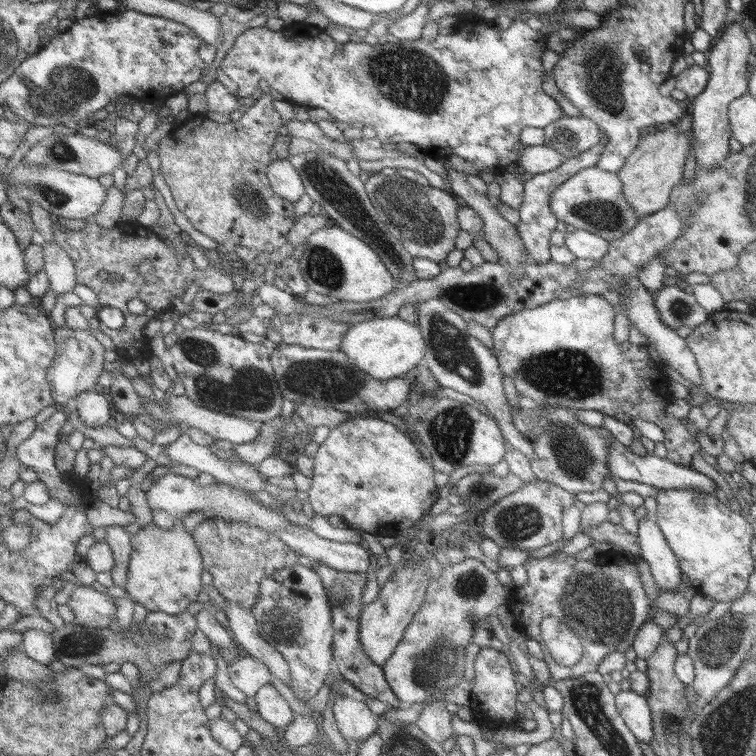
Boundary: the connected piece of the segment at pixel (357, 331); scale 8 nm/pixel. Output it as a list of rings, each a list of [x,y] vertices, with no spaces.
[[[395,315],[350,325],[342,341],[341,352],[358,371],[366,373],[370,379],[388,381],[402,377],[418,366],[426,352],[426,341],[416,324],[410,324]]]

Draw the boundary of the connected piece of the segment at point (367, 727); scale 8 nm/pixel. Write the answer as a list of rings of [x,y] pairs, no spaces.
[[[350,696],[336,699],[333,714],[344,740],[360,743],[377,732],[379,717],[368,709],[365,701]]]

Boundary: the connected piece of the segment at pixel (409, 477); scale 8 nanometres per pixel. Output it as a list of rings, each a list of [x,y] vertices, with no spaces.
[[[378,418],[348,419],[331,428],[327,438],[320,443],[313,458],[307,504],[310,504],[313,513],[320,516],[339,515],[352,529],[378,536],[397,536],[439,508],[435,474],[430,462],[418,452],[416,444],[390,422]]]

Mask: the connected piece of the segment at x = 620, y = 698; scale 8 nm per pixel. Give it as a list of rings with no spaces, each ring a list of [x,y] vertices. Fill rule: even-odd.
[[[621,690],[615,695],[615,705],[625,725],[635,734],[635,737],[649,744],[652,740],[653,728],[651,710],[646,697],[632,690]]]

